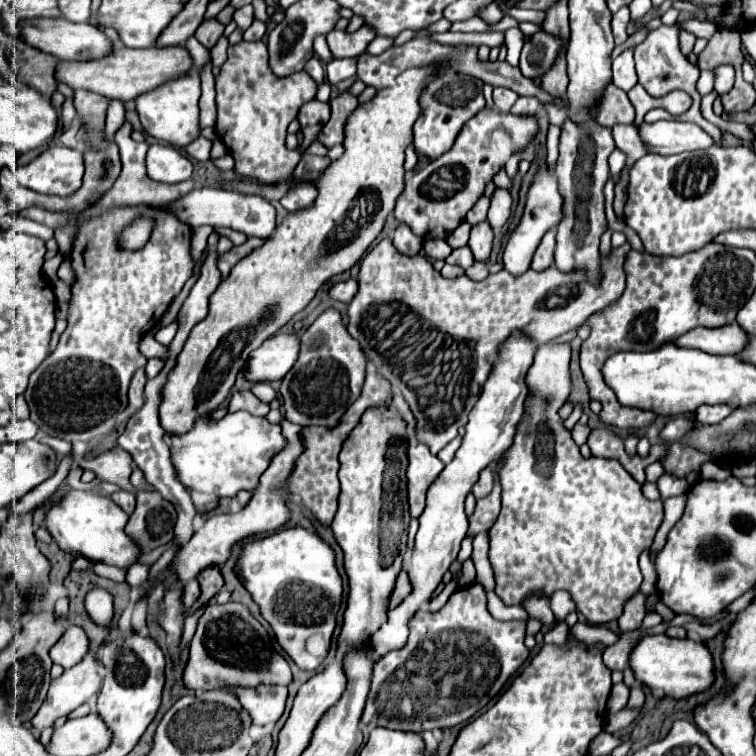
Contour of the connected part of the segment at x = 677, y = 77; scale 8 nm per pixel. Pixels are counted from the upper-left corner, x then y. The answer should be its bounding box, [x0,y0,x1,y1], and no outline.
[635,19,721,143]

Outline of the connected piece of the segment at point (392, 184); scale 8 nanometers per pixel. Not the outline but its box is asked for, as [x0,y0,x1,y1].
[159,67,427,437]

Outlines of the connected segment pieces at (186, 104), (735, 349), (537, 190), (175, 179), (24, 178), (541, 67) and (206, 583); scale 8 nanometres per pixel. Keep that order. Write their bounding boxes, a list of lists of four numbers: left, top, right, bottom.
[[137,71,201,147],[675,323,749,355],[503,165,563,275],[147,143,191,183],[15,143,83,197],[519,31,563,79],[195,565,223,607]]

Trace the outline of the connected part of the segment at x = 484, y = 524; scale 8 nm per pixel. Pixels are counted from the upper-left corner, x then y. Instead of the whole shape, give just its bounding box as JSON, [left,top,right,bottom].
[467,465,501,537]

